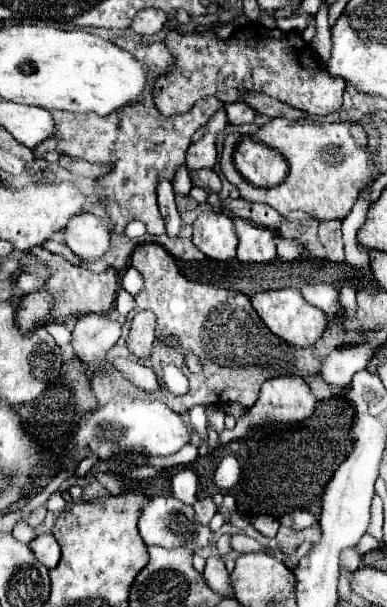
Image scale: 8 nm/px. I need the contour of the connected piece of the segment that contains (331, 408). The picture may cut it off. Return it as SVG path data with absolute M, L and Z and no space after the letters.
M335 396L329 400L321 400L317 410L303 422L295 424L263 424L263 430L253 428L245 438L233 440L225 446L225 456L233 454L241 462L241 478L235 488L229 492L237 500L237 512L251 518L257 514L269 514L281 518L291 510L307 510L311 514L321 512L321 494L327 482L333 478L339 464L353 452L353 440L349 438L349 430L353 424L353 406L347 398Z

